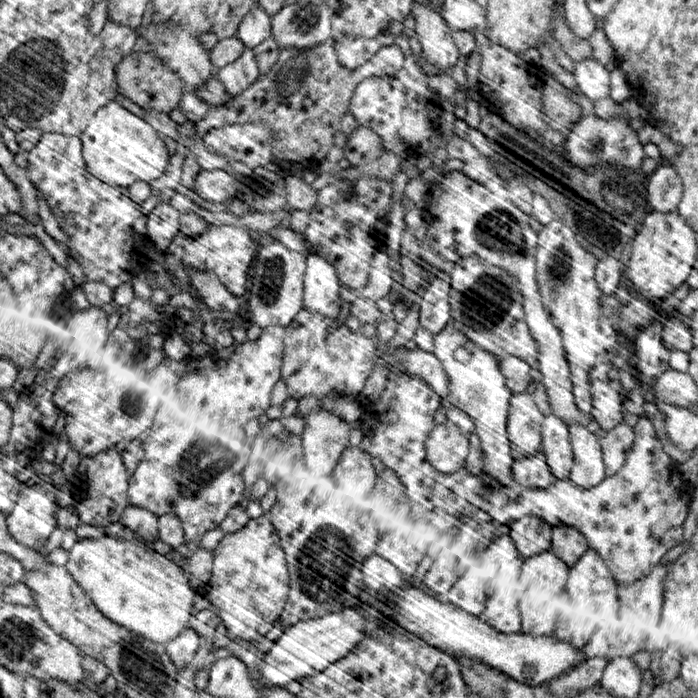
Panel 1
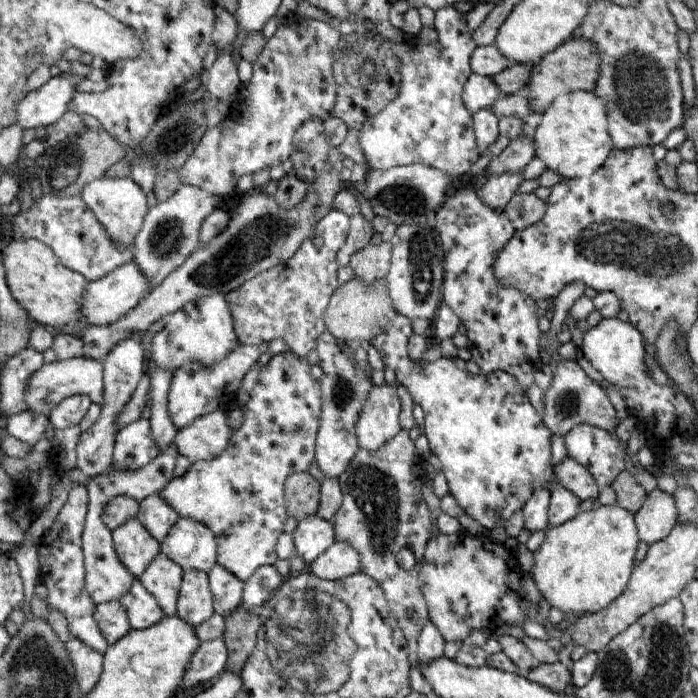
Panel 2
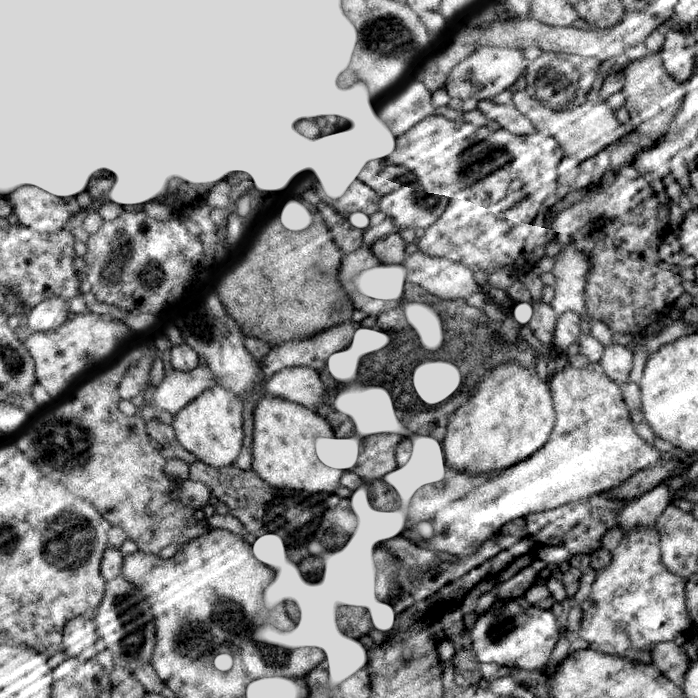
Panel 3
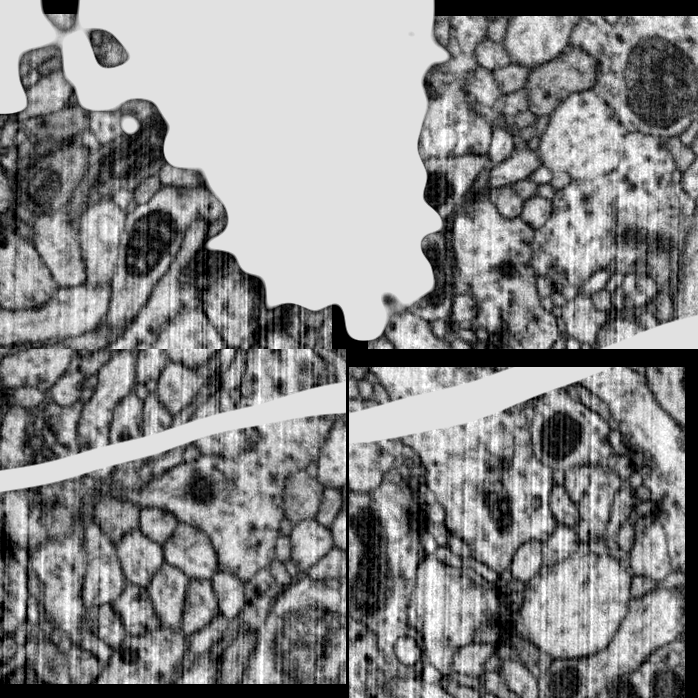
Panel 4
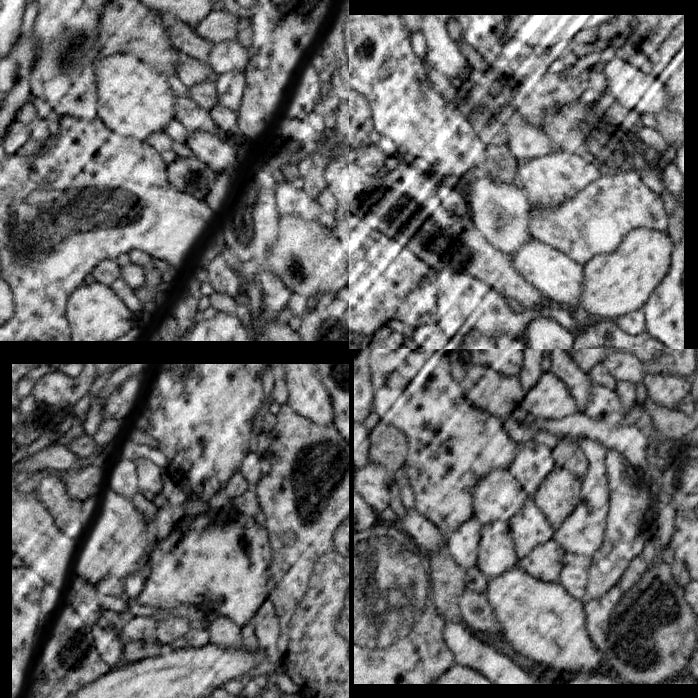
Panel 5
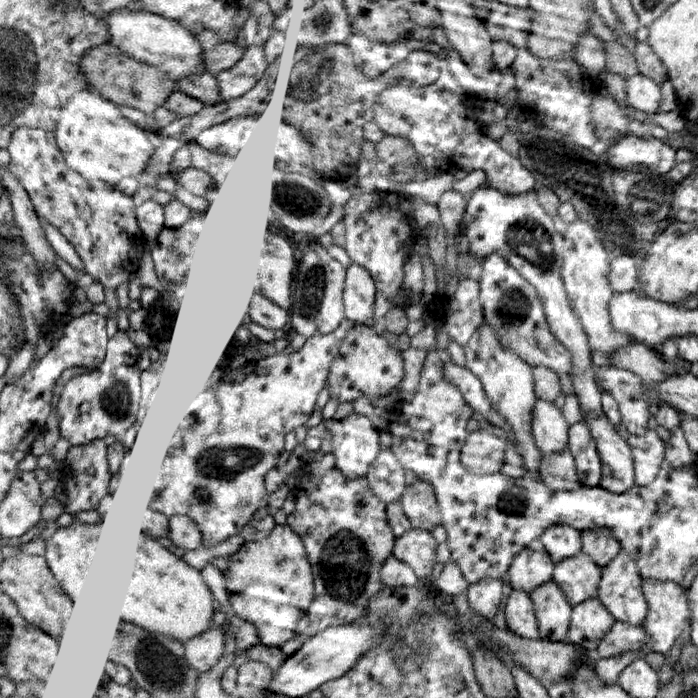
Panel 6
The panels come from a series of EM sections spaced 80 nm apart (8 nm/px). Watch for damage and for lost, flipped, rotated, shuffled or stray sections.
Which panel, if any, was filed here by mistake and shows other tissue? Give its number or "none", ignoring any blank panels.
3

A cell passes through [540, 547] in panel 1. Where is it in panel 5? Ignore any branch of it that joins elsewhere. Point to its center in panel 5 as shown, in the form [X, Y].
[534, 461]

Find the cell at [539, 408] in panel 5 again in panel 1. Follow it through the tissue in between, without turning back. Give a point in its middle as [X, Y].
[556, 441]

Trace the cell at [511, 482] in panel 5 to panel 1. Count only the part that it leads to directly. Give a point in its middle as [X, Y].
[501, 567]

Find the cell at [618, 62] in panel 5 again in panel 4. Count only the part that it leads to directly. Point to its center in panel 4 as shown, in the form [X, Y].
[52, 92]

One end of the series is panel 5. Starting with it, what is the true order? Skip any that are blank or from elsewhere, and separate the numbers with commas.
5, 2, 4, 6, 1

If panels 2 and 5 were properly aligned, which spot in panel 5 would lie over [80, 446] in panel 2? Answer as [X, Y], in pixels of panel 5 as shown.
[611, 401]

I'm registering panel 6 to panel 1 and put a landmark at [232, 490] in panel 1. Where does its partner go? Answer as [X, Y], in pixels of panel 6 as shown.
[250, 494]

